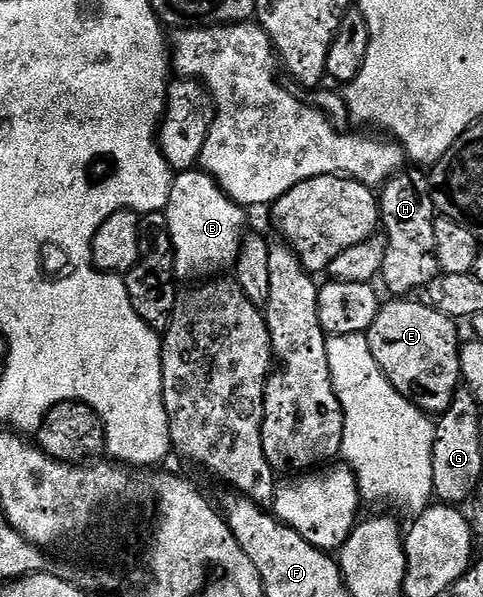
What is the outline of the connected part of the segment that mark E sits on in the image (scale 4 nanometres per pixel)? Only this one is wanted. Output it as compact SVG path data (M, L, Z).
M397 297L392 301L382 302L381 310L378 311L375 321L367 332L371 353L379 369L383 369L387 381L391 381L396 391L403 393L403 397L410 399L419 410L426 413L440 413L447 409L447 405L451 405L453 395L459 390L459 384L462 382L461 347L459 342L457 343L458 324L428 303L424 301L412 303L413 301L409 297Z

